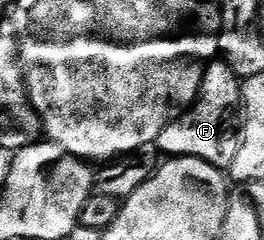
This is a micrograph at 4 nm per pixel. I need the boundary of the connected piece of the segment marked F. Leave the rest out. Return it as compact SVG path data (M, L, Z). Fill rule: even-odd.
M212 61L203 69L203 80L199 86L199 96L195 102L179 116L178 119L172 121L157 140L157 146L164 156L193 157L205 161L209 165L220 169L230 169L233 161L239 152L239 143L236 142L237 135L231 130L235 127L235 122L240 122L241 112L243 111L243 80L237 77L237 73L233 73L233 69L229 69L229 65L222 61Z

